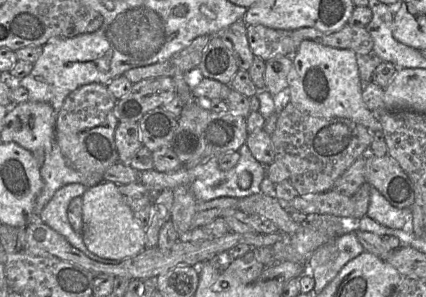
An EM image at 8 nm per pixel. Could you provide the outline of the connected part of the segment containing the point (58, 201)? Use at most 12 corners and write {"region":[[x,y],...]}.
{"region":[[80,183],[59,188],[39,218],[90,259],[112,264],[91,253],[67,218],[71,201],[88,188]]}

